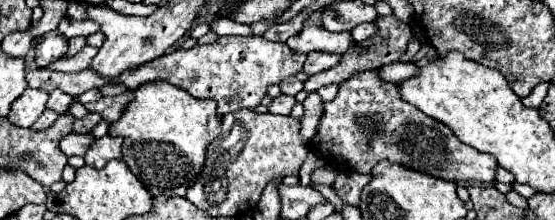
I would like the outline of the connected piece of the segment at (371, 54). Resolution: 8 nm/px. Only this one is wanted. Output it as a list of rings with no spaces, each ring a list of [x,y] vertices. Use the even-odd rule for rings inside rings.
[[[379,16],[375,20],[375,26],[379,28],[379,32],[371,38],[367,38],[365,42],[361,44],[355,44],[347,54],[341,56],[341,62],[337,66],[333,66],[331,70],[323,70],[319,74],[313,74],[307,82],[305,82],[305,92],[313,92],[313,90],[319,90],[321,86],[327,86],[327,84],[341,84],[343,80],[351,78],[353,74],[357,72],[363,72],[363,70],[373,70],[373,68],[379,68],[379,66],[385,66],[385,64],[391,64],[391,62],[397,62],[405,50],[407,50],[407,42],[411,38],[411,30],[407,24],[403,24],[399,18],[395,16]]]

